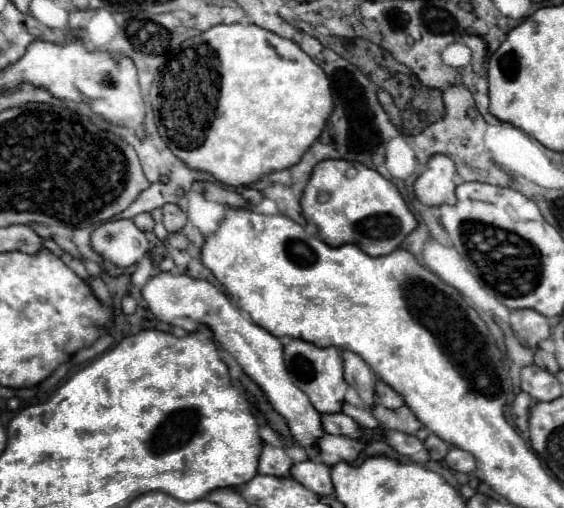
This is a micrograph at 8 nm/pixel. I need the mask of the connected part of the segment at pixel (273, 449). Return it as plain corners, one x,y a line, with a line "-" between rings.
262,444
262,466
258,462
258,474
270,474
270,476
288,476
290,466
294,462
290,456
284,452
282,446
272,446
272,444

